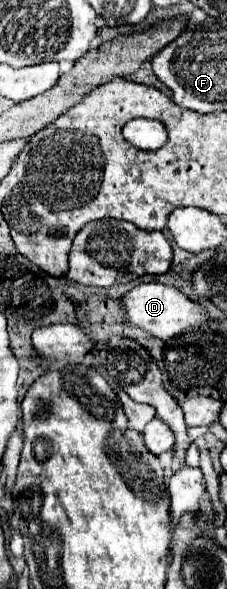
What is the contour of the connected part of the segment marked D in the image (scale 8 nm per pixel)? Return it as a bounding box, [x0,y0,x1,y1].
[124,281,210,341]

